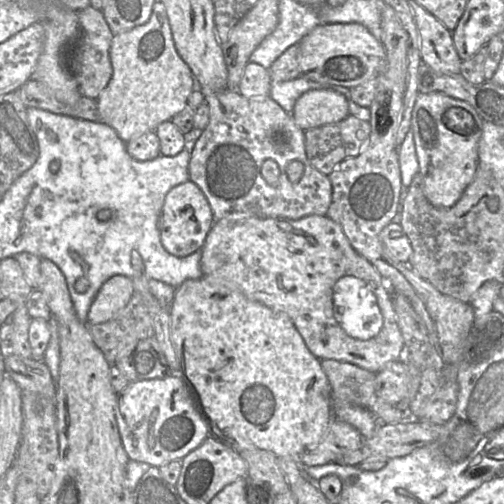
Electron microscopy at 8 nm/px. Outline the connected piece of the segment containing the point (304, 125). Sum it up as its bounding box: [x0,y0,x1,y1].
[291,90,349,131]

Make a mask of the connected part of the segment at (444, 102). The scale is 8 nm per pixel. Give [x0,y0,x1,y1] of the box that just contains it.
[411,92,483,208]

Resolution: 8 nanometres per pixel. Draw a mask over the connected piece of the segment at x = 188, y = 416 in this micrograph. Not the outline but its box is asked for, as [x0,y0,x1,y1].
[119,375,209,467]

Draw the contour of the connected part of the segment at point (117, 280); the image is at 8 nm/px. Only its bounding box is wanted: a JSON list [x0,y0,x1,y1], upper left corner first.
[86,275,134,325]

